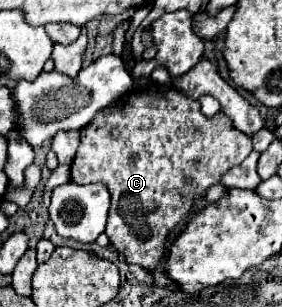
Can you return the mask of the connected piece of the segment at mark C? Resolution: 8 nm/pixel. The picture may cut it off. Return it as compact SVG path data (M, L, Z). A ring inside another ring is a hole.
M150 82L146 88L134 88L126 98L118 98L110 114L98 112L82 130L80 146L70 168L70 178L76 184L102 182L112 198L112 208L106 224L110 244L122 252L128 264L154 270L166 256L168 234L182 224L194 212L194 202L202 198L208 186L218 184L220 176L238 166L252 152L252 140L238 128L234 128L228 114L218 112L214 118L206 118L200 112L200 102L186 96L174 86L162 86Z

